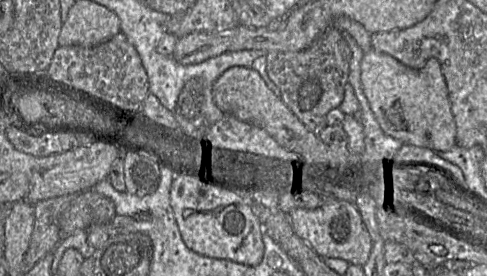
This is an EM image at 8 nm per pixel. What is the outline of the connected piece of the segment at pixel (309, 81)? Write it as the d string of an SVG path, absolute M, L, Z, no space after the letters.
M336 27L327 28L308 48L300 51L271 51L265 55L266 71L269 79L280 89L281 99L296 117L312 132L318 132L326 126L327 113L338 108L344 98L348 83L352 50L343 33Z

